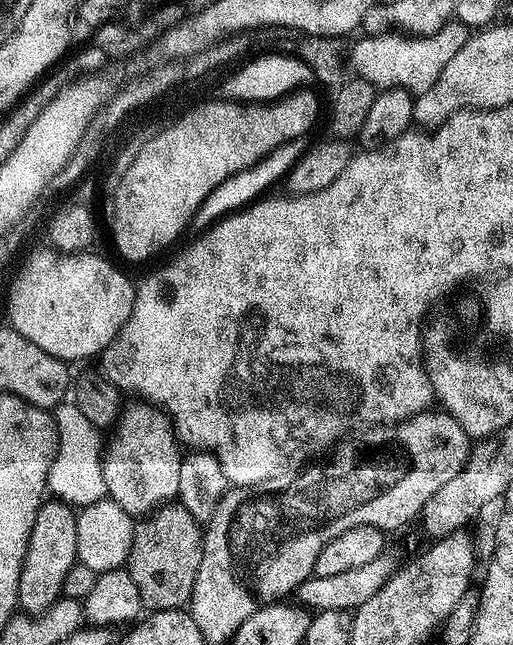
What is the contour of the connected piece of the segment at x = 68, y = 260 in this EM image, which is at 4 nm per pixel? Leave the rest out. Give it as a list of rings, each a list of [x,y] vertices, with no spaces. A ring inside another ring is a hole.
[[[51,254],[52,256],[40,256],[37,260],[32,260],[24,268],[24,273],[17,278],[12,284],[12,293],[8,296],[8,316],[11,327],[19,336],[24,336],[31,344],[42,349],[43,352],[52,356],[56,360],[65,362],[73,362],[72,360],[84,360],[87,356],[93,358],[99,357],[104,349],[118,333],[122,330],[122,326],[130,318],[130,310],[134,306],[134,298],[136,297],[136,284],[128,281],[128,276],[124,272],[119,272],[114,265],[108,260],[103,260],[100,256],[86,256],[88,254]]]

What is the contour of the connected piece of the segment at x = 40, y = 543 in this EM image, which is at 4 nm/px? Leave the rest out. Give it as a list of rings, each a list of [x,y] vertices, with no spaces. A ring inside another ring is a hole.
[[[55,498],[45,499],[41,503],[30,530],[30,542],[26,546],[26,558],[18,578],[16,602],[21,613],[41,614],[62,596],[66,578],[78,562],[76,517],[77,513],[71,504],[64,504]]]

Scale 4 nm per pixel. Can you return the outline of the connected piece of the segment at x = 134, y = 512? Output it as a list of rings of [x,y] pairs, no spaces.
[[[136,402],[133,408],[125,407],[121,411],[112,434],[112,441],[109,444],[107,441],[106,451],[103,453],[107,499],[118,502],[118,506],[122,506],[122,510],[126,510],[134,518],[147,517],[161,506],[175,501],[178,497],[178,470],[182,448],[172,430],[171,419],[159,407]]]

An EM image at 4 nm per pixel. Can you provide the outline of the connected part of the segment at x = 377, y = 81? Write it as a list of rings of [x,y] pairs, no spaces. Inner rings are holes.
[[[450,22],[446,26],[442,26],[442,30],[438,30],[433,36],[396,35],[361,35],[361,40],[353,48],[350,48],[350,64],[353,64],[358,70],[357,75],[359,79],[370,82],[377,90],[383,90],[385,88],[406,88],[414,94],[419,94],[430,90],[430,86],[434,86],[434,82],[438,82],[438,78],[442,74],[446,62],[450,62],[450,58],[454,58],[454,54],[458,54],[461,46],[468,41],[470,30],[464,24]]]

